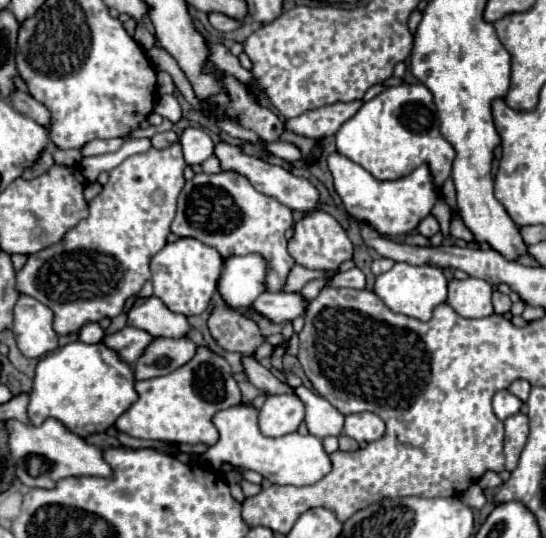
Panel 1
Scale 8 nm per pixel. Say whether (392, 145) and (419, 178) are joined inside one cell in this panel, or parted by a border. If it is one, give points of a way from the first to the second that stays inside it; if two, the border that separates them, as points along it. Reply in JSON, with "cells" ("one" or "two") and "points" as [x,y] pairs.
{"cells":"two","points":[[385,180],[407,177],[423,163],[429,167],[432,183],[437,194],[441,195]]}

